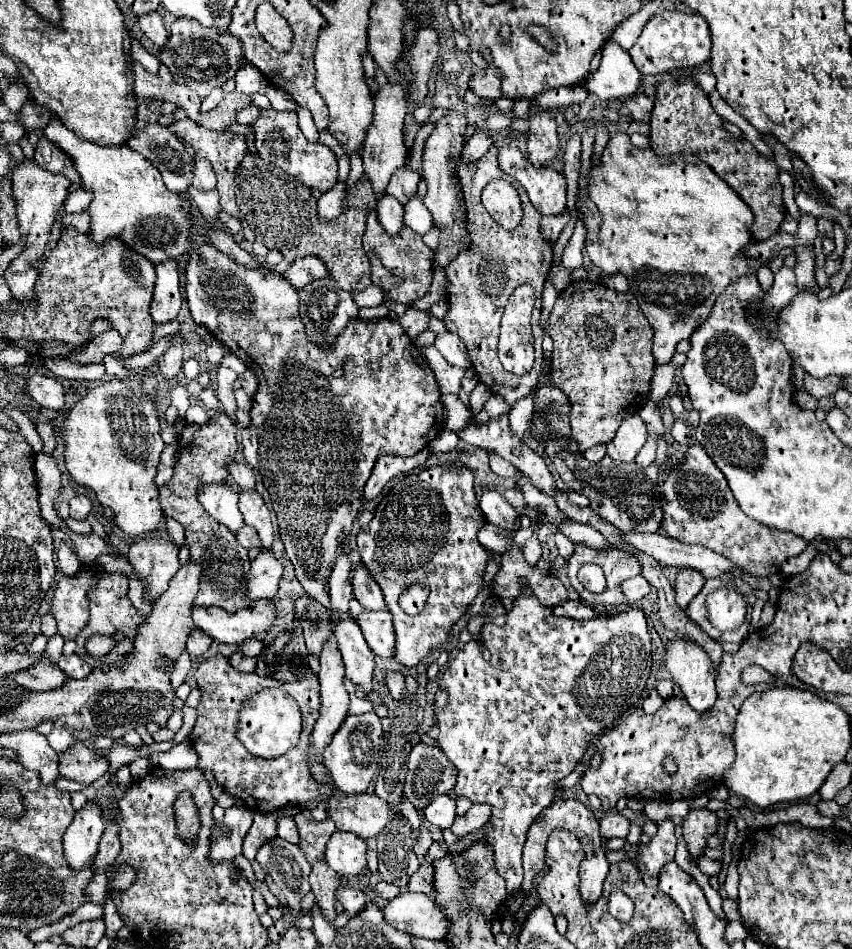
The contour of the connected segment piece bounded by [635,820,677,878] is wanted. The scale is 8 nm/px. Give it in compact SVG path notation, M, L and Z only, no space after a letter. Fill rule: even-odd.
M663 820L663 822L655 822L657 824L657 834L651 838L649 844L637 844L639 848L639 858L635 860L635 864L639 868L647 868L649 874L653 878L659 876L659 870L673 860L675 856L675 824L671 820Z

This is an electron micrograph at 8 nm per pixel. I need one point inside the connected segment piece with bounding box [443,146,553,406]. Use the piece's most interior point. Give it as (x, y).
(481, 279)

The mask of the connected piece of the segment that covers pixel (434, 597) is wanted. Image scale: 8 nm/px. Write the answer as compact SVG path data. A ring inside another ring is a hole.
M459 464L431 466L417 474L409 472L409 474L395 476L387 484L369 526L357 532L357 546L359 546L361 562L371 570L373 578L379 582L385 596L385 604L393 614L395 662L399 662L401 666L415 666L427 656L427 652L445 644L449 638L451 626L459 620L461 614L465 614L469 604L475 600L475 596L483 588L483 570L487 566L489 552L477 540L477 532L485 526L485 516L477 504L479 502L475 498L473 474L469 468L459 466ZM415 582L427 584L431 594L419 616L407 616L399 608L397 598L407 586Z

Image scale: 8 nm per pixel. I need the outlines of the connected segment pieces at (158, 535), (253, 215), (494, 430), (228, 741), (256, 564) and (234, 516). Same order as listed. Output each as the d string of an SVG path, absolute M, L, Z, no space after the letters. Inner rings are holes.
M157 530L155 534L149 534L141 540L135 540L129 548L127 554L129 562L137 568L137 572L143 576L143 580L147 582L149 590L145 592L145 598L151 602L153 598L161 596L167 590L169 580L175 576L175 572L179 570L179 546L169 538L167 530Z
M249 150L235 172L235 186L239 192L239 210L245 214L255 240L263 242L269 250L279 250L289 262L305 256L317 256L327 266L327 272L337 286L347 292L361 292L371 286L371 264L361 246L361 238L365 232L367 208L375 208L377 198L371 194L371 182L367 182L367 178L361 178L353 188L349 188L347 212L335 218L335 222L319 222L317 200L311 190L301 182L295 182L291 174L283 174L277 166L253 156ZM249 188L255 188L257 192L251 192Z
M501 414L501 416L497 416L497 418L489 418L489 422L483 424L483 426L479 426L479 428L477 428L477 426L467 426L467 428L459 434L459 438L465 440L465 442L469 442L469 444L473 444L473 446L479 446L479 448L485 448L485 450L493 450L495 454L499 454L501 458L505 458L505 460L509 460L513 466L517 466L525 476L529 476L529 480L531 480L531 484L533 484L535 488L539 488L541 492L545 492L545 494L549 494L549 496L555 496L555 494L557 494L555 480L553 480L551 472L547 470L543 458L541 458L537 452L533 452L523 440L519 440L519 438L515 436L515 432L513 432L511 426L509 426L509 416L507 416L507 414Z
M211 656L205 662L201 662L199 668L195 670L195 680L201 690L201 702L197 706L197 722L191 732L191 742L199 754L201 768L209 768L225 792L243 800L243 804L251 808L253 812L275 812L287 804L301 806L317 798L319 794L325 794L325 796L333 794L331 788L319 786L317 782L311 780L309 766L307 766L309 734L319 714L319 680L311 670L305 674L303 680L281 684L273 678L257 676L255 672L251 674L237 672L233 670L233 666L229 664L225 656ZM267 686L277 686L277 688L287 690L297 700L301 708L301 716L303 716L303 730L301 730L299 744L275 760L265 760L265 758L257 758L249 754L247 750L243 750L241 742L235 738L237 712L239 712L241 702L247 696L257 694L259 690Z
M263 550L253 562L247 582L247 598L261 600L261 598L273 598L279 588L279 580L283 576L283 564L277 560L277 556L269 550Z
M229 484L199 486L201 506L231 532L237 532L245 522L237 506L237 492Z

